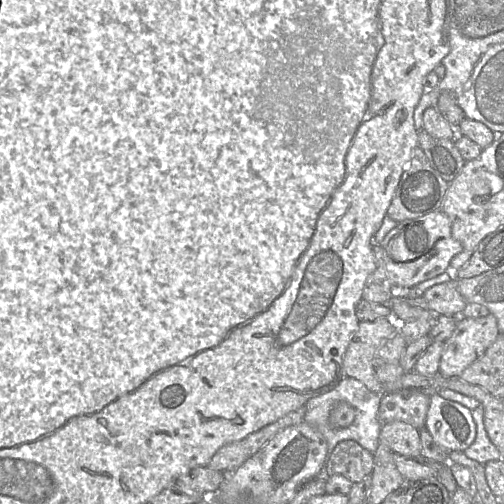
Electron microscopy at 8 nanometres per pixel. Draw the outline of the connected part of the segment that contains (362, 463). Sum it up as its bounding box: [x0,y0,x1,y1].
[325,440,373,483]

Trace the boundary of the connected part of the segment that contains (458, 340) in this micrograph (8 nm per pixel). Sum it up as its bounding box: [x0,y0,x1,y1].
[439,313,499,378]

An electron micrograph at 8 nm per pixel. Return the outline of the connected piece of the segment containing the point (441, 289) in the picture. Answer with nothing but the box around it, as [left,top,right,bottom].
[426,278,467,316]

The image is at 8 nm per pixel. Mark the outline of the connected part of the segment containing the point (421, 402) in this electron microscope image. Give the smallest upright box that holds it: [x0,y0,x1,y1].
[380,390,430,430]

